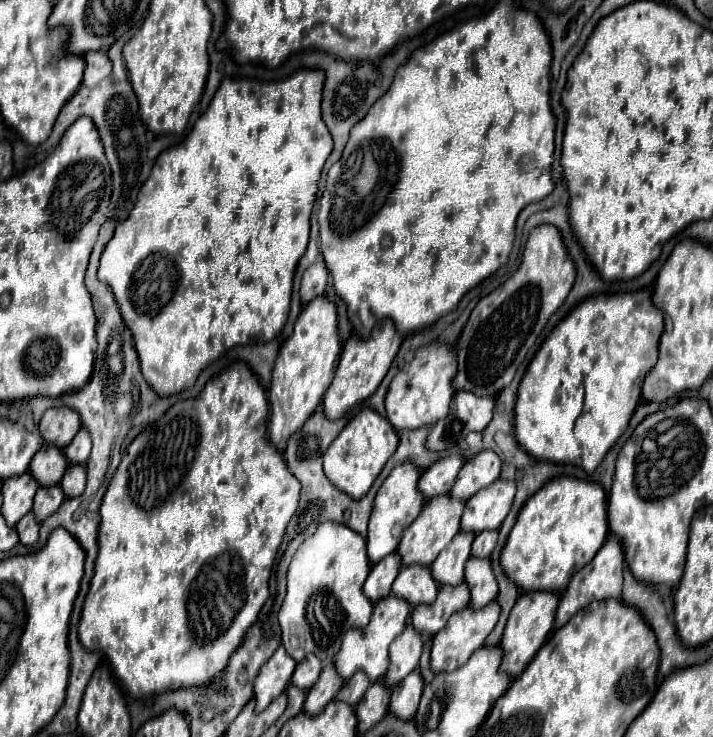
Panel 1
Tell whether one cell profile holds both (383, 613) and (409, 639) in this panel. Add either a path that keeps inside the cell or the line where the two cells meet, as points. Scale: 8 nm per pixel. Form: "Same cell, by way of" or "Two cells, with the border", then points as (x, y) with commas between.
Two cells, with the border (384, 678), (390, 663), (389, 647), (409, 623)

